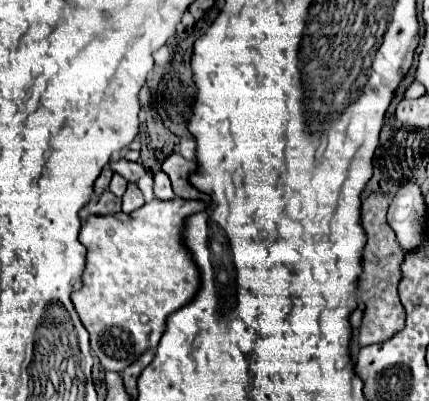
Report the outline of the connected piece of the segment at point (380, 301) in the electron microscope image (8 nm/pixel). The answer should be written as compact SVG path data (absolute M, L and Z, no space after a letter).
M371 194L367 200L363 200L363 208L361 208L361 222L367 232L367 246L365 246L365 258L363 258L363 276L367 278L359 280L359 294L367 306L363 324L359 328L361 346L387 342L397 332L401 332L405 324L405 308L399 302L399 294L397 294L397 286L401 282L401 264L405 256L393 236L393 230L385 220L387 206L389 204L383 194Z

